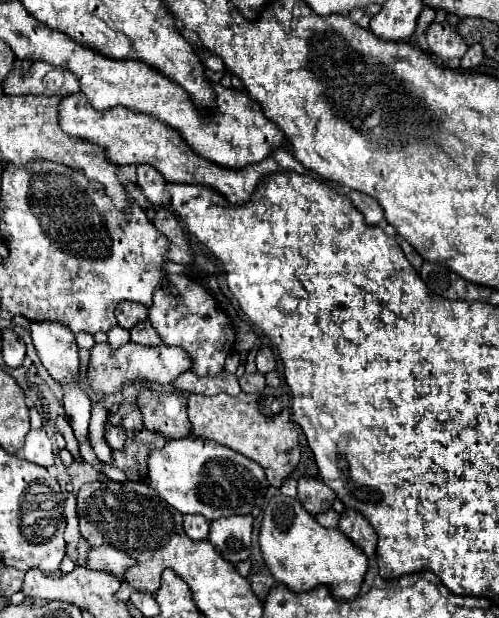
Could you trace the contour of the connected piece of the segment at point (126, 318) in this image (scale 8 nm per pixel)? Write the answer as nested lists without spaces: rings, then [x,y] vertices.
[[[122,301],[116,309],[116,319],[118,319],[120,327],[132,329],[138,321],[146,319],[146,313],[148,313],[146,305],[138,305],[134,301]]]

